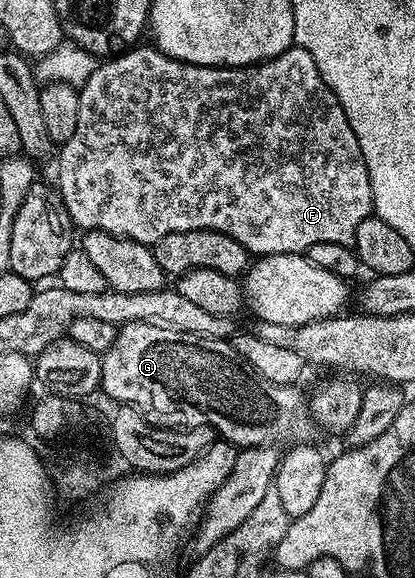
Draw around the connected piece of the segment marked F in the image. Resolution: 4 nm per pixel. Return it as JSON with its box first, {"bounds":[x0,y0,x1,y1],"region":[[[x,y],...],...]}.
{"bounds":[56,45,372,256],"region":[[[149,45],[131,48],[125,54],[111,56],[88,76],[78,91],[80,116],[76,120],[76,132],[72,140],[61,143],[56,154],[58,182],[56,189],[62,196],[62,205],[79,231],[103,230],[112,236],[131,238],[140,244],[153,247],[172,232],[215,230],[232,236],[247,252],[254,256],[268,254],[300,254],[312,244],[344,244],[350,246],[360,222],[372,214],[372,184],[364,156],[360,152],[360,140],[344,116],[344,108],[336,96],[324,84],[316,68],[316,60],[304,48],[293,45],[267,62],[255,66],[193,66],[161,54]]]}

